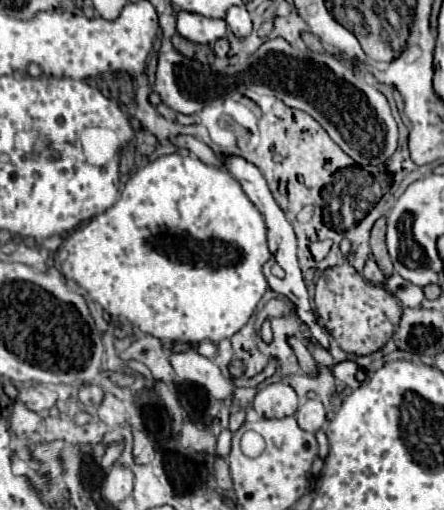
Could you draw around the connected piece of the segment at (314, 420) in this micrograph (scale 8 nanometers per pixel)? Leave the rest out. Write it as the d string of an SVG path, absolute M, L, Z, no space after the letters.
M309 399L305 401L297 413L295 413L295 419L299 421L299 427L301 429L307 429L309 433L315 433L323 427L325 419L327 419L327 413L325 413L325 407L321 401L315 401L315 399Z

